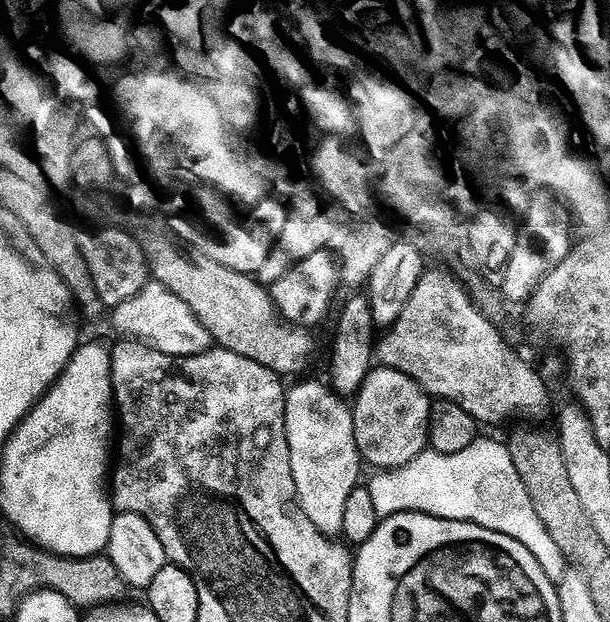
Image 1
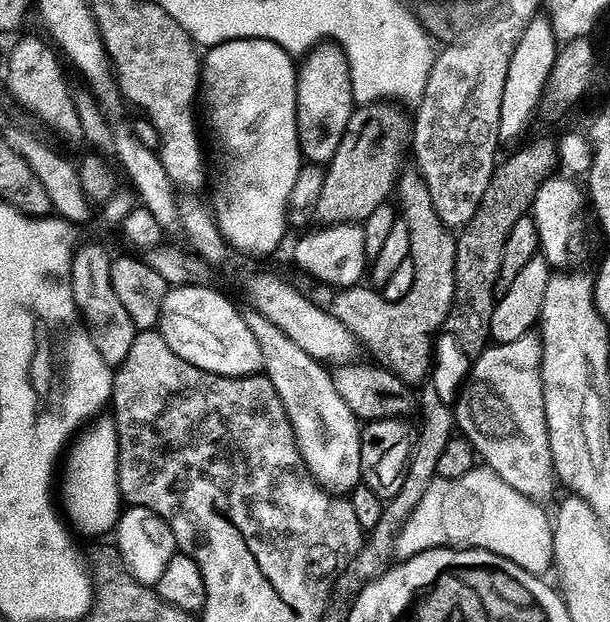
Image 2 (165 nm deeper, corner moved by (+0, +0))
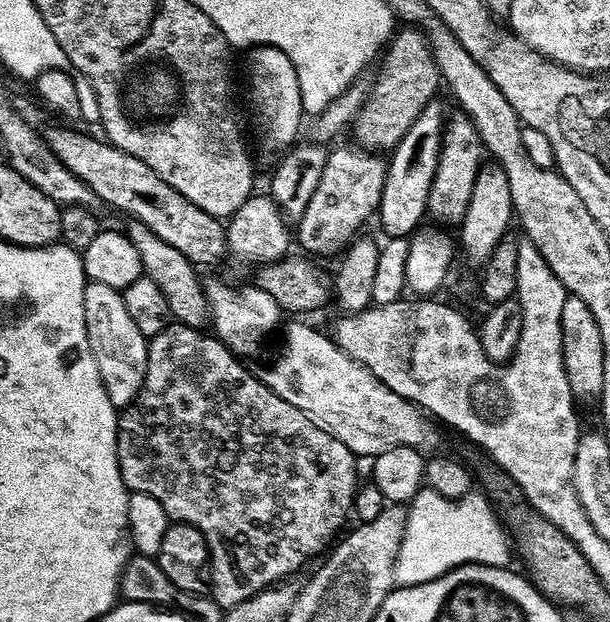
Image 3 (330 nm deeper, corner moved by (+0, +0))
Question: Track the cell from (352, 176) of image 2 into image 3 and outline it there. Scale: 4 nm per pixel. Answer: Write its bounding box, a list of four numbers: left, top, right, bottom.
[350,26,442,154]

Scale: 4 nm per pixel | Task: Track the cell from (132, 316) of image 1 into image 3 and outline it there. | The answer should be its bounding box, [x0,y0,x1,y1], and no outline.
[262,324,436,458]

